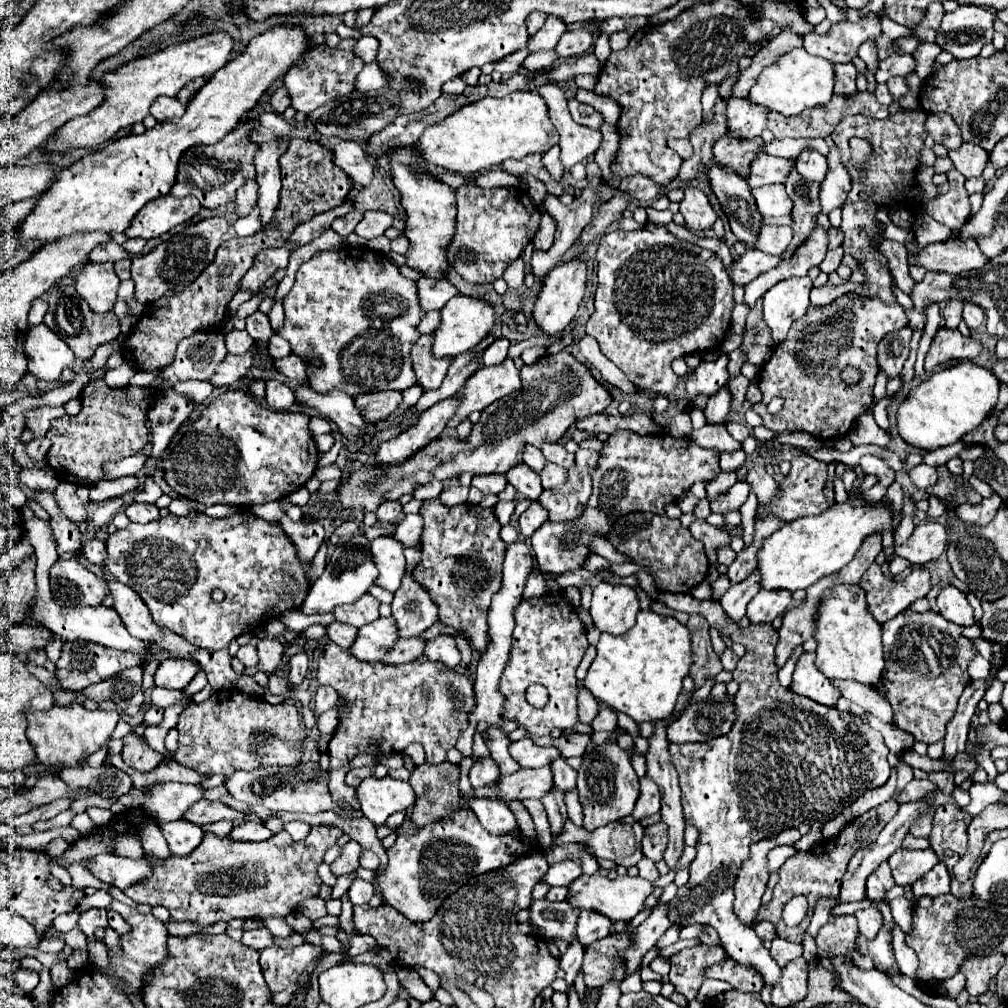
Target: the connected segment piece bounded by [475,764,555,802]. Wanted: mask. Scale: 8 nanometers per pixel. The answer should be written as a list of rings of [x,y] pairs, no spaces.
[[[549,764],[543,768],[523,768],[511,776],[501,776],[497,788],[479,788],[475,790],[475,796],[501,798],[503,802],[527,798],[541,800],[541,796],[545,796],[545,792],[551,792],[553,788],[553,768]]]

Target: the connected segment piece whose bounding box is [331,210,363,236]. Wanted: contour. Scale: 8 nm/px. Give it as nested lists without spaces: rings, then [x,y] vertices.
[[[353,210],[353,212],[349,212],[349,214],[345,214],[345,216],[337,218],[337,220],[333,220],[331,228],[333,228],[337,234],[341,234],[341,236],[349,236],[349,234],[355,230],[355,226],[361,222],[361,216],[363,216],[363,212]]]

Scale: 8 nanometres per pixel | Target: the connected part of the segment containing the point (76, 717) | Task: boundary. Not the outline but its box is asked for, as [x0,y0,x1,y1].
[27,704,119,768]

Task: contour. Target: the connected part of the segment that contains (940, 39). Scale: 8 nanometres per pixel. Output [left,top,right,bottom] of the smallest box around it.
[937,6,995,58]

